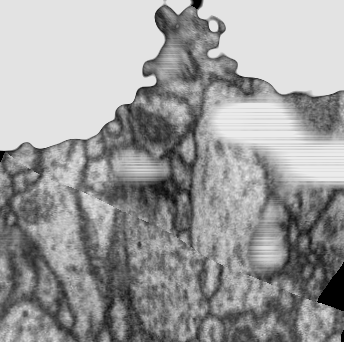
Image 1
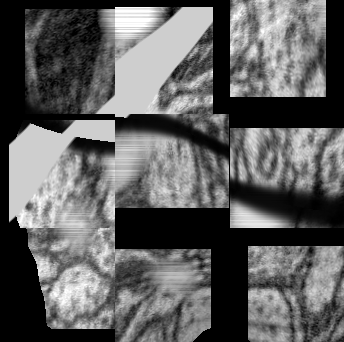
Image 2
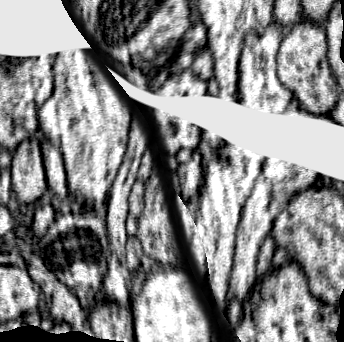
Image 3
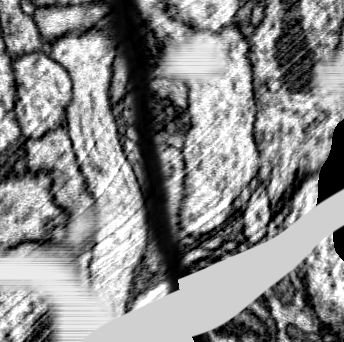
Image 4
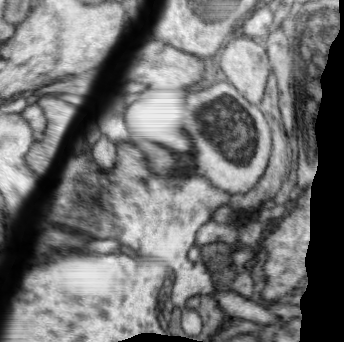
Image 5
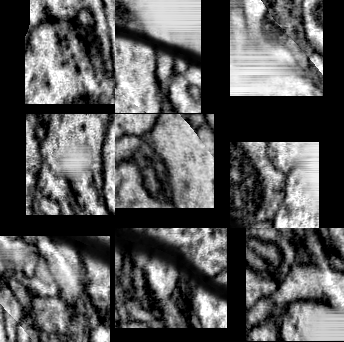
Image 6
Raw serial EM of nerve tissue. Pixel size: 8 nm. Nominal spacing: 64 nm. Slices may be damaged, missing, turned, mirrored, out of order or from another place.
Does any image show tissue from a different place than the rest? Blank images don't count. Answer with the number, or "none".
5

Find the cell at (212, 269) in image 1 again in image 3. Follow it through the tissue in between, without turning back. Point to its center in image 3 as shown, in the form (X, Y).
(136, 204)

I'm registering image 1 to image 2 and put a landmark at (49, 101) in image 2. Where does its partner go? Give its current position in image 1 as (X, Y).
(328, 112)

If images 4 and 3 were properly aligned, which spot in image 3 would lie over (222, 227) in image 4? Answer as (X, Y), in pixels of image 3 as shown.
(69, 181)

